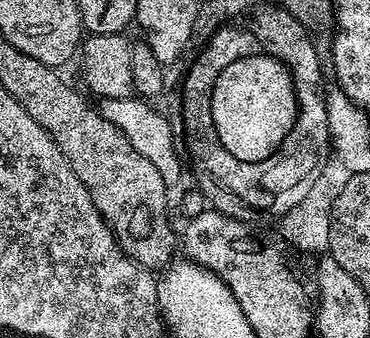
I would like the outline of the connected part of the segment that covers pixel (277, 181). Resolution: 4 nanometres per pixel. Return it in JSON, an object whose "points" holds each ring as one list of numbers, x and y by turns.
{"points":[[181,87,178,120,182,124,180,134,185,153,189,154,193,164,206,175,210,176,220,187,236,196,240,201,258,210,270,210,276,216,282,216,296,205,305,203,311,196,310,192,315,188,320,177,325,175,330,158,320,158,320,166,316,166,316,158,276,158,271,154,266,160,244,161,231,155,218,137,218,130,214,125,213,92,208,90,186,90]]}

